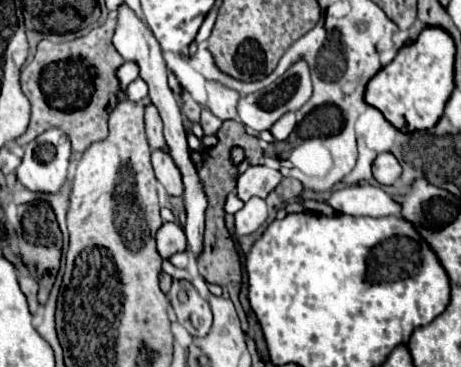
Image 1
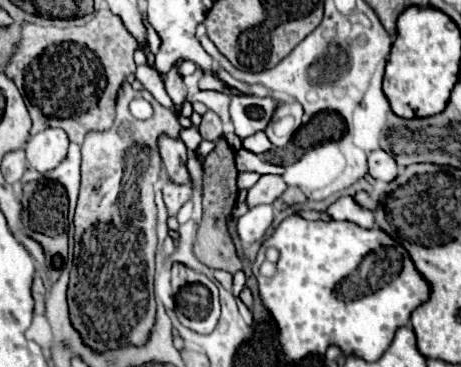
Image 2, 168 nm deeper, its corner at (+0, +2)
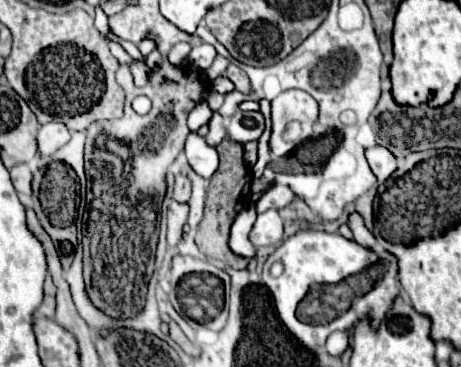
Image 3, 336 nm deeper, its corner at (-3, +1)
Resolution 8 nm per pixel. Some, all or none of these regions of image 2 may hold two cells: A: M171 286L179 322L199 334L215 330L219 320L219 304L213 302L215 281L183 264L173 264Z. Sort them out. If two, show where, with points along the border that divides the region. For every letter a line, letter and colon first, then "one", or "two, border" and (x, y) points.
A: one

